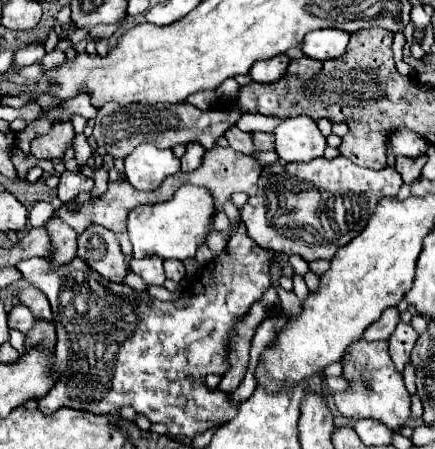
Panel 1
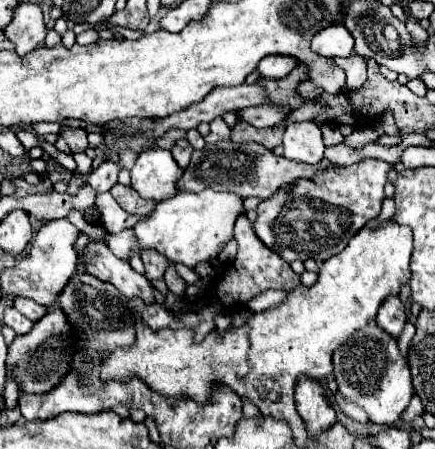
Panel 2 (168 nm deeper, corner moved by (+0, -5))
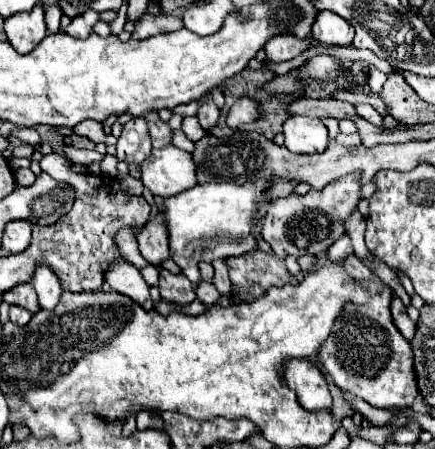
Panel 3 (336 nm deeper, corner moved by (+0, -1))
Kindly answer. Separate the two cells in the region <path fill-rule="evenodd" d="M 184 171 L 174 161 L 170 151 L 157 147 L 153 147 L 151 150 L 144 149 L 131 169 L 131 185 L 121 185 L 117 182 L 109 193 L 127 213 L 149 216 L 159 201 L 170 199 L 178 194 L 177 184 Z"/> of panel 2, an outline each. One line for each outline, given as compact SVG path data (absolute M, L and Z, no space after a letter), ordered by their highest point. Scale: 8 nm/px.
M157 147L144 149L131 169L131 187L143 199L151 199L158 204L178 194L177 184L184 171L170 151Z
M119 182L112 186L109 193L124 211L135 215L149 216L157 204L154 200L143 199L131 185L121 185Z

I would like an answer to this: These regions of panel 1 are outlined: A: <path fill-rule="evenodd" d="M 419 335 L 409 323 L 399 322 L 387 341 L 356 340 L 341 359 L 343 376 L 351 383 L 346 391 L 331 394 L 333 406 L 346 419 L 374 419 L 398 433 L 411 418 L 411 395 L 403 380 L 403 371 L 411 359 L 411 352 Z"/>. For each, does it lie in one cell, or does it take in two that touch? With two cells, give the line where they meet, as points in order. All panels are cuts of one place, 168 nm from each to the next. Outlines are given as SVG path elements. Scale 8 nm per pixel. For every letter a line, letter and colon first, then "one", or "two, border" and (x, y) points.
A: two, border (387, 341), (389, 358), (400, 371)

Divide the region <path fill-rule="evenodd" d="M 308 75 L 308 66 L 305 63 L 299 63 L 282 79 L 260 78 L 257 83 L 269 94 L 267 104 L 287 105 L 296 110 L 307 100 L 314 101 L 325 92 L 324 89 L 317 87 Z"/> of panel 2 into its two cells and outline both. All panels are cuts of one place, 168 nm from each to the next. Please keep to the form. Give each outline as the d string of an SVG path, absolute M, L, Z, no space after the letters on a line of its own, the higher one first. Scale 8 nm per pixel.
M299 63L294 70L282 79L260 78L259 83L269 94L267 104L287 105L296 110L307 102L297 93L299 81L305 81L308 78L308 66L305 63Z
M306 78L305 81L299 81L298 85L297 93L303 97L303 99L314 101L315 98L322 96L325 92L324 89L317 87L309 78Z

